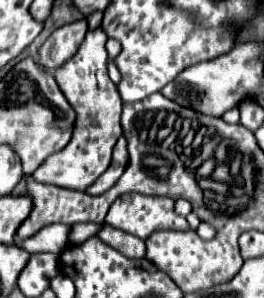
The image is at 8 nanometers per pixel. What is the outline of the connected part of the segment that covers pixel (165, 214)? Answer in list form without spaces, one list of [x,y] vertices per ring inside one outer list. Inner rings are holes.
[[[139,193],[121,195],[111,205],[105,223],[139,239],[147,239],[155,231],[189,231],[185,217],[173,211],[169,197],[147,197]]]

